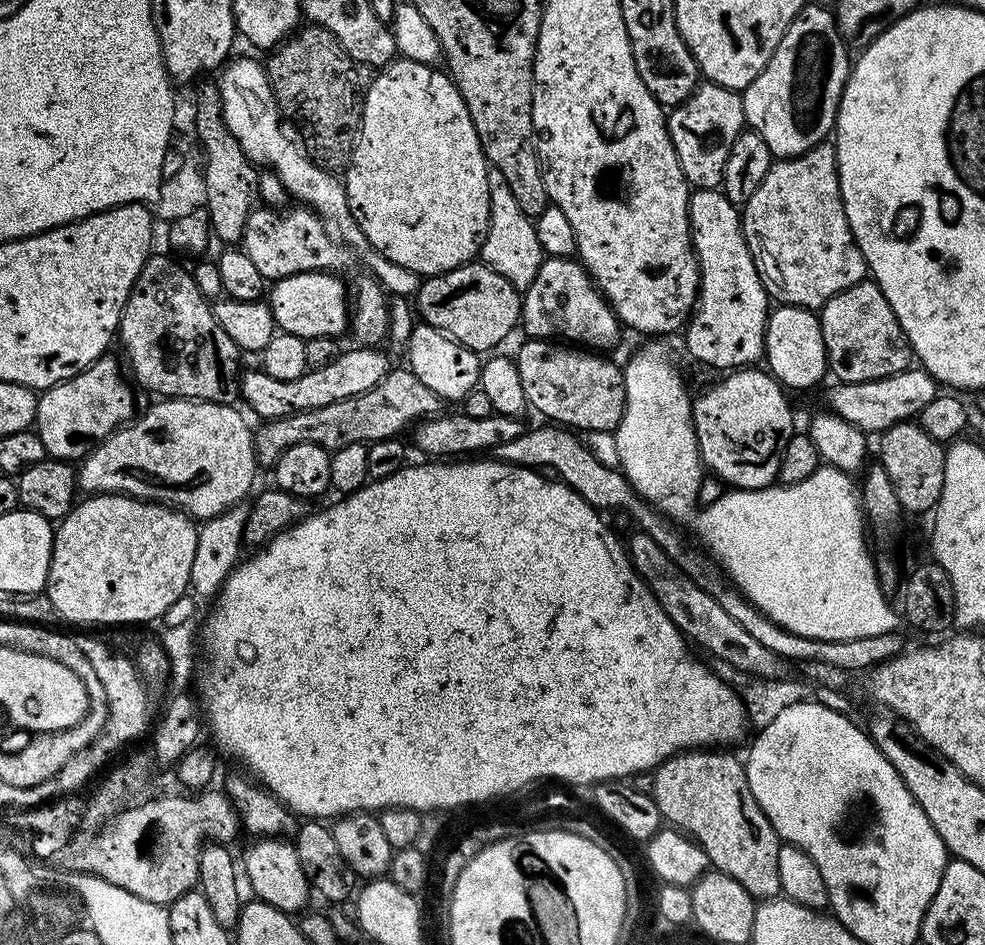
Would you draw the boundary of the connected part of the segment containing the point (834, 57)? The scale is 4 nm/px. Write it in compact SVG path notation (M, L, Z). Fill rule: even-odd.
M805 3L805 6L796 16L796 20L788 27L782 42L774 50L770 62L750 82L748 88L743 89L744 123L751 131L762 134L766 146L770 146L773 157L791 158L808 152L815 144L821 143L824 136L836 127L836 115L840 109L840 99L848 81L850 71L849 45L840 35L836 25L836 17L820 4Z

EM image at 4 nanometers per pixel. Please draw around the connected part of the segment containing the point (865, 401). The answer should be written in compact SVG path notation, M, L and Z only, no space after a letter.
M909 366L905 372L890 374L890 378L878 378L874 382L836 382L833 385L828 392L827 407L835 416L846 418L846 422L858 426L865 434L879 434L898 422L919 417L921 410L930 406L938 394L936 379L919 366Z

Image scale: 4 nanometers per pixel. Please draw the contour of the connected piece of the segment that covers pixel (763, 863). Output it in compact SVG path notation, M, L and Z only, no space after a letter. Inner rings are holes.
M689 750L678 752L665 760L654 772L654 790L650 793L655 800L661 817L668 820L673 829L687 834L700 845L708 856L709 865L715 871L734 878L757 901L763 902L781 895L778 882L778 850L782 843L774 826L758 806L748 785L745 765L728 750Z

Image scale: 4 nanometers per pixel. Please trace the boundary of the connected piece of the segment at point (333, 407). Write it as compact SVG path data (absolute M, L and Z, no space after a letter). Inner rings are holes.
M393 367L378 386L354 398L342 398L342 402L330 402L330 406L318 406L318 410L302 410L286 418L261 423L254 432L256 458L261 465L275 465L276 459L295 444L317 444L335 450L351 444L373 444L379 440L390 440L401 435L404 427L441 411L442 401L430 390L430 386L418 382L411 368Z

